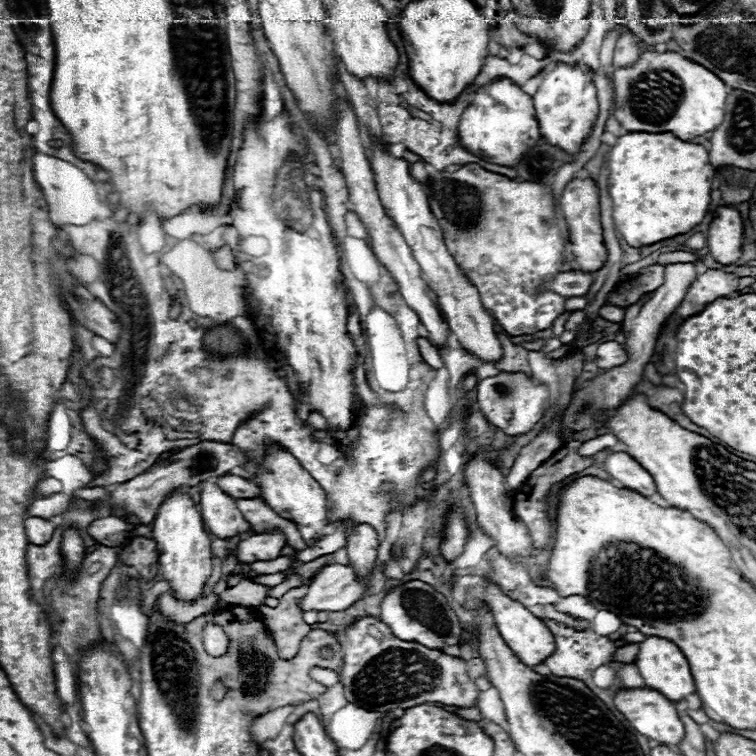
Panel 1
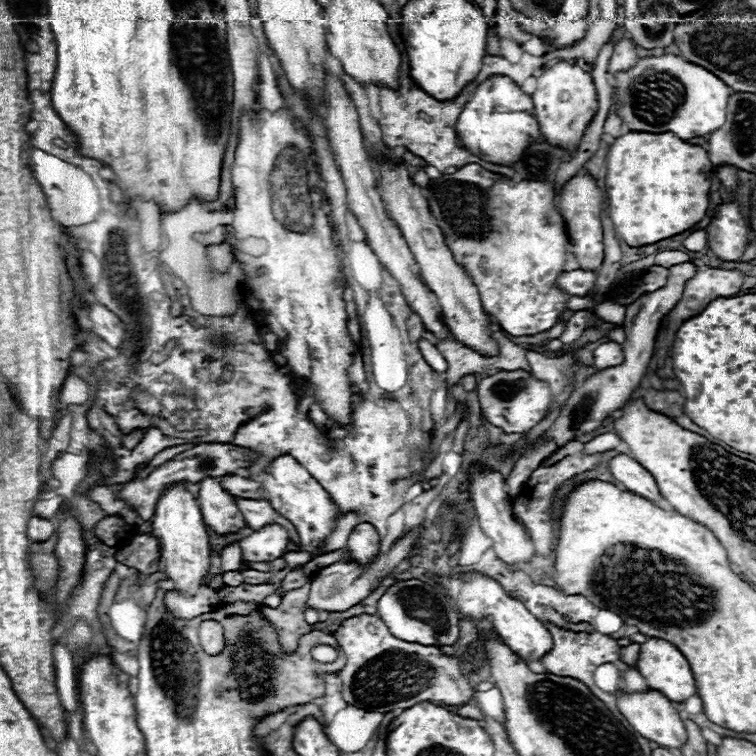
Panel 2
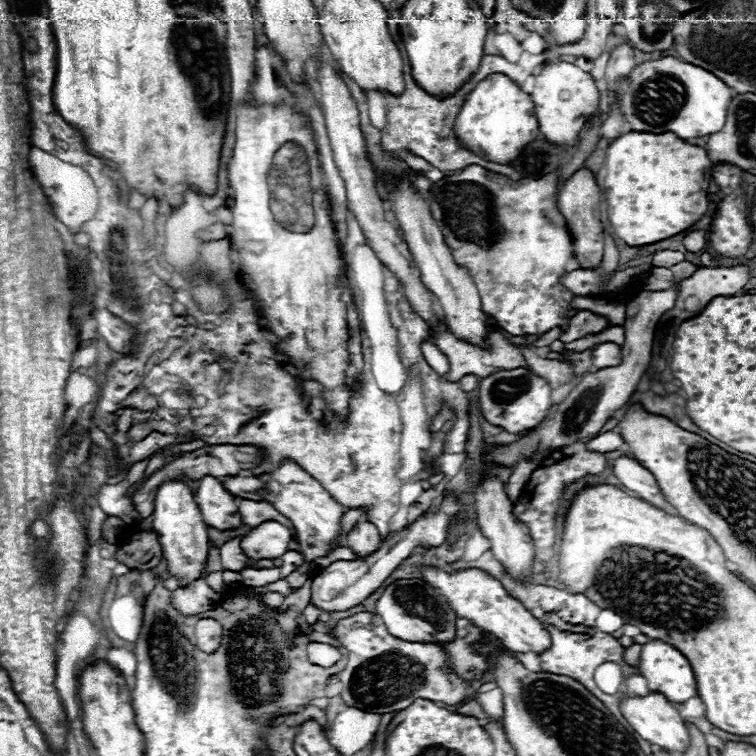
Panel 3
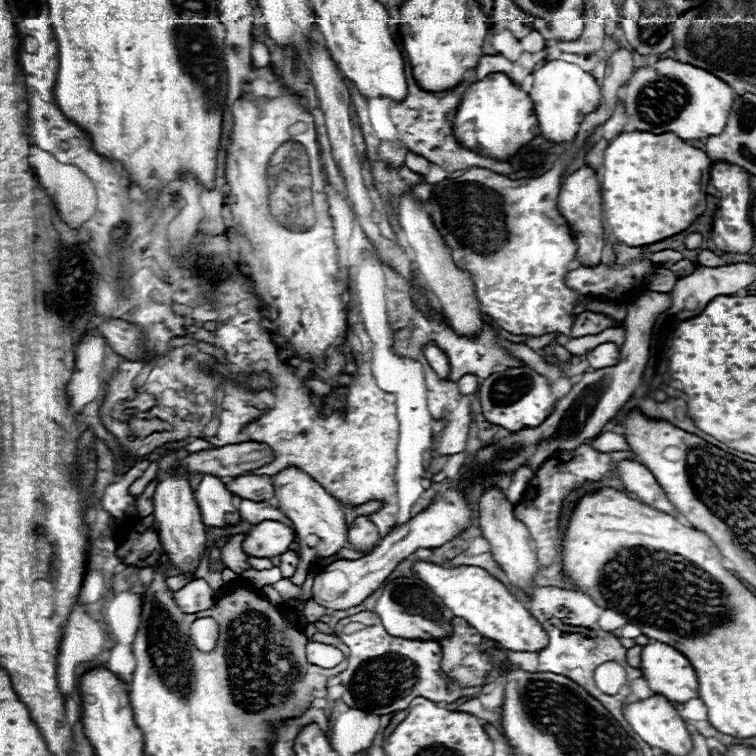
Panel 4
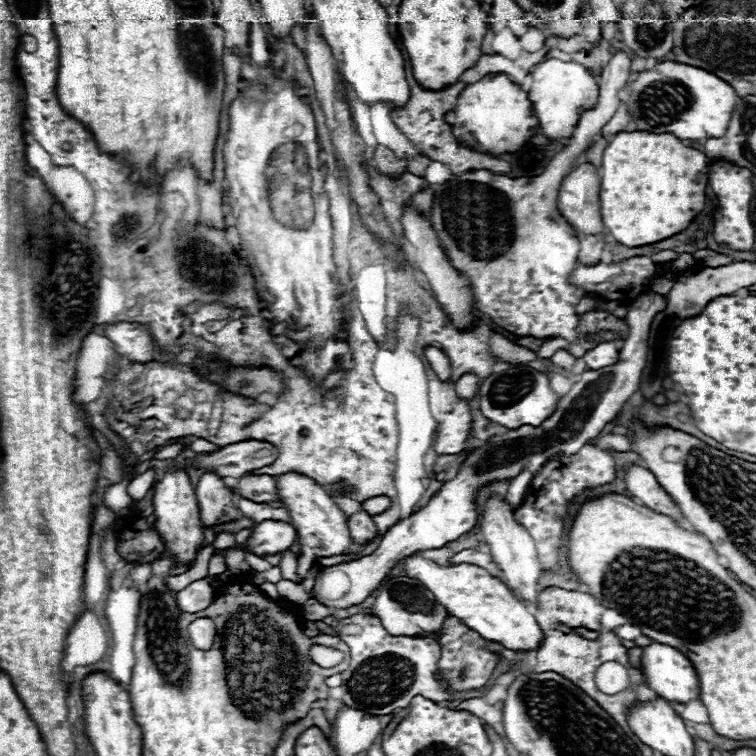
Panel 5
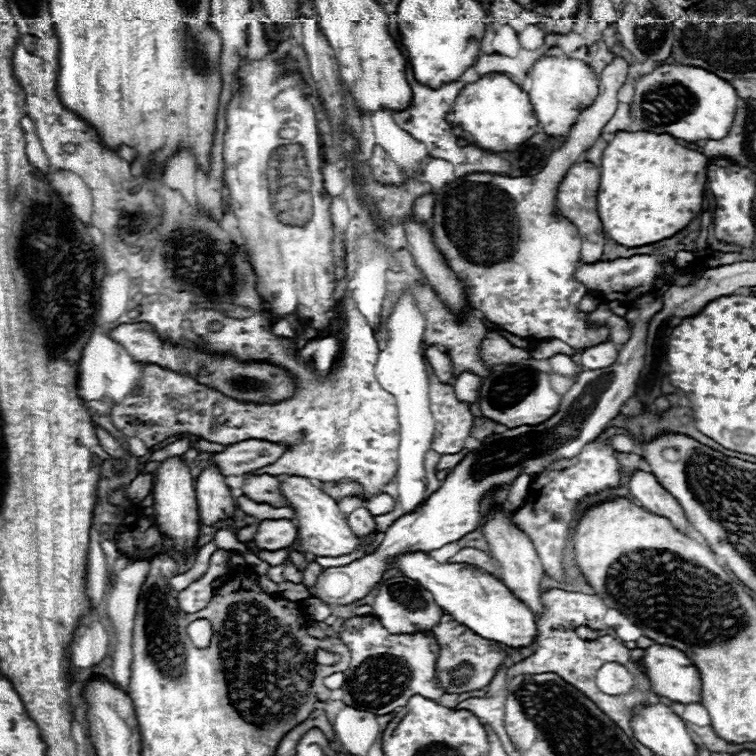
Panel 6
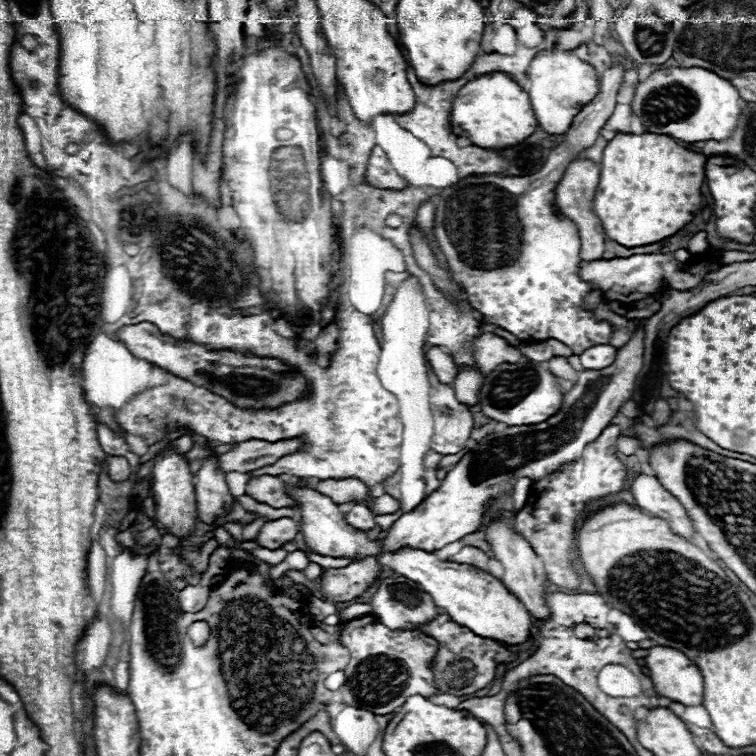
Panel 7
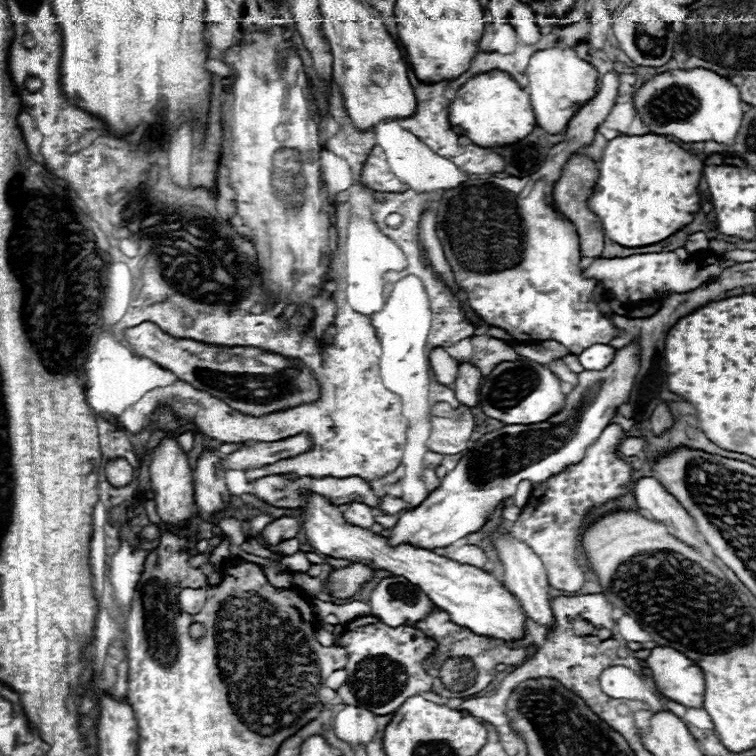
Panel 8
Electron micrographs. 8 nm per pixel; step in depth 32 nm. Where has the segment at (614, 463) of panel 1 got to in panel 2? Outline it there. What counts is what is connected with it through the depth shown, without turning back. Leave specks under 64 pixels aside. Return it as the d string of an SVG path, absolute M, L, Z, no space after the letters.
M620 454L620 456L612 458L608 462L608 468L610 468L612 476L618 482L622 482L628 492L634 492L654 504L658 504L658 500L662 500L662 494L656 486L654 476L644 466L640 466L636 460L632 460L630 456Z

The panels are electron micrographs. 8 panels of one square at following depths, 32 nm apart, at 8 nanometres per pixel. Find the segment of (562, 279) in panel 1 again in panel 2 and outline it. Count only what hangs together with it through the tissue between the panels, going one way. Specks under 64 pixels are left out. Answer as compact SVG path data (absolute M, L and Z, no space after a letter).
M572 270L560 274L558 286L568 292L570 296L588 296L594 292L596 286L596 274L592 270Z

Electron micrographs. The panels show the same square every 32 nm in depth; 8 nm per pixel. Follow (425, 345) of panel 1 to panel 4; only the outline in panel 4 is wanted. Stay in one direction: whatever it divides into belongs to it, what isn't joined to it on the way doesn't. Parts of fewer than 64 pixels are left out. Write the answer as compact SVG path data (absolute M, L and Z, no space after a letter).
M428 344L428 346L424 346L424 356L426 356L428 364L432 366L432 370L434 370L442 380L446 380L448 374L450 374L450 362L448 362L446 354L444 354L440 348Z

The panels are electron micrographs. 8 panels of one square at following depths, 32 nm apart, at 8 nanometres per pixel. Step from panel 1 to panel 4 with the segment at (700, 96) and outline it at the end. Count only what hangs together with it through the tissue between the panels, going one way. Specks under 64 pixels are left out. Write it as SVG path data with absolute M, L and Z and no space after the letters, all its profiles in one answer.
M672 58L658 60L654 66L632 72L632 78L626 82L624 90L626 114L636 130L652 134L674 132L682 140L722 134L736 100L736 92L718 76Z

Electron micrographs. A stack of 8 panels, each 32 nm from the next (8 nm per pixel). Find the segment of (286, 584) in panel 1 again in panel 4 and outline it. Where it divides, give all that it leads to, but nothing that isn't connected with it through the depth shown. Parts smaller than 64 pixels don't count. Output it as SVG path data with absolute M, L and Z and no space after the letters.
M288 468L284 472L278 472L272 476L274 482L274 506L286 512L286 516L292 520L292 526L296 530L296 542L300 546L300 564L296 568L294 578L290 578L296 586L300 586L312 564L318 558L328 558L332 554L338 554L342 548L348 548L348 526L344 522L344 510L336 502L334 496L330 496L316 480L312 480L308 474L300 472L298 468Z

